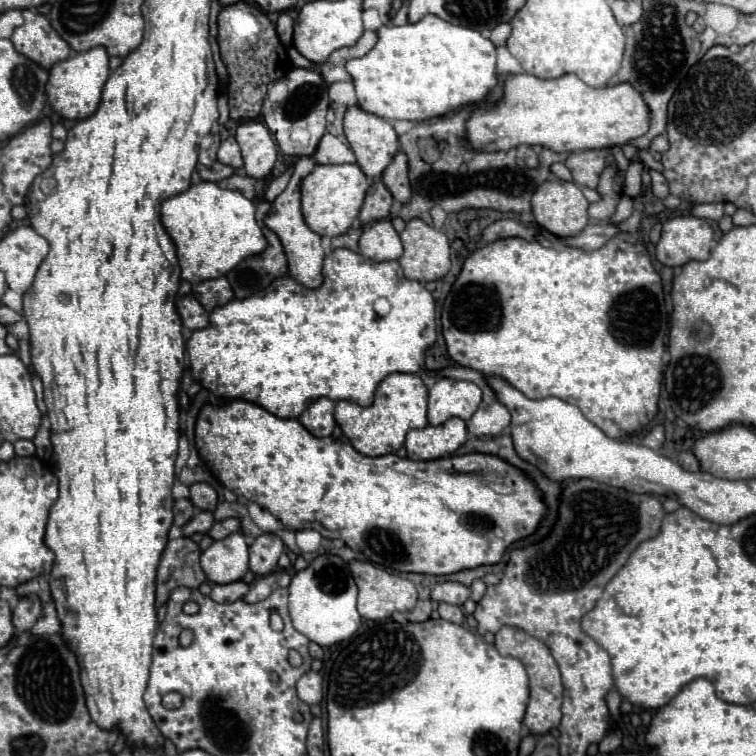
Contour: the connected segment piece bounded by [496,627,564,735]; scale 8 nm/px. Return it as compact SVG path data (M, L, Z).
M502 627L496 633L496 649L502 655L510 655L516 657L524 663L528 677L530 677L530 703L526 709L526 717L524 717L524 725L530 729L530 733L534 735L542 735L548 733L550 729L560 725L562 713L560 713L560 705L562 705L562 681L560 681L560 669L550 653L550 649L540 641L534 639L532 635L528 635L526 631L518 629L518 627Z

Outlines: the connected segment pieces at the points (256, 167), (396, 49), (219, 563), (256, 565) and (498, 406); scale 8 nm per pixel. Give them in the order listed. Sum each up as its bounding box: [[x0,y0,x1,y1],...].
[[236,121,278,179],[346,15,498,121],[202,531,248,583],[250,533,284,575],[466,399,510,437]]

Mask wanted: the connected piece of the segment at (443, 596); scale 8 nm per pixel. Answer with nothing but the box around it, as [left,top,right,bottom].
[432,581,470,605]

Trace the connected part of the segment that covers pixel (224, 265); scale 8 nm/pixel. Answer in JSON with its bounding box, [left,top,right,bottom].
[160,181,266,283]

